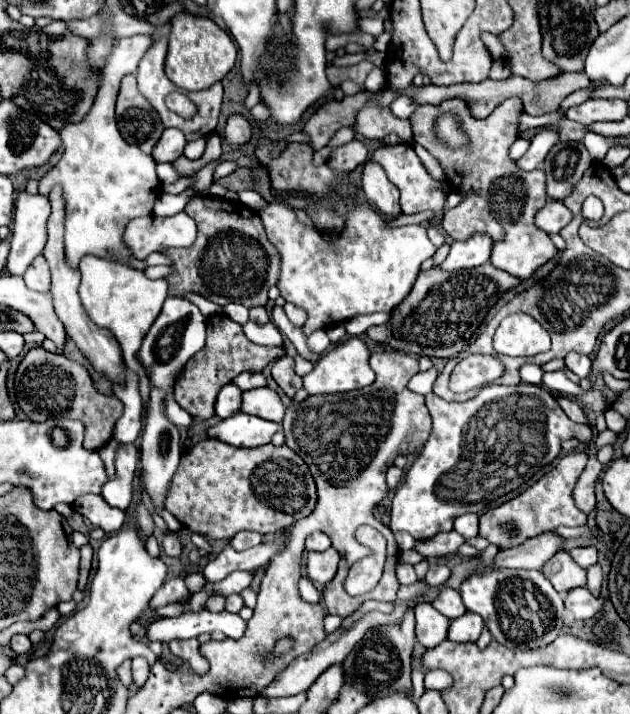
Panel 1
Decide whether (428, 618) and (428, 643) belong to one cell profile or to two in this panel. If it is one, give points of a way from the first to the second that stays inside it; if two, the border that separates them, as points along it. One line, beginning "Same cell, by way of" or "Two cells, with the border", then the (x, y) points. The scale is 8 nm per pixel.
Same cell, by way of (430, 631)

